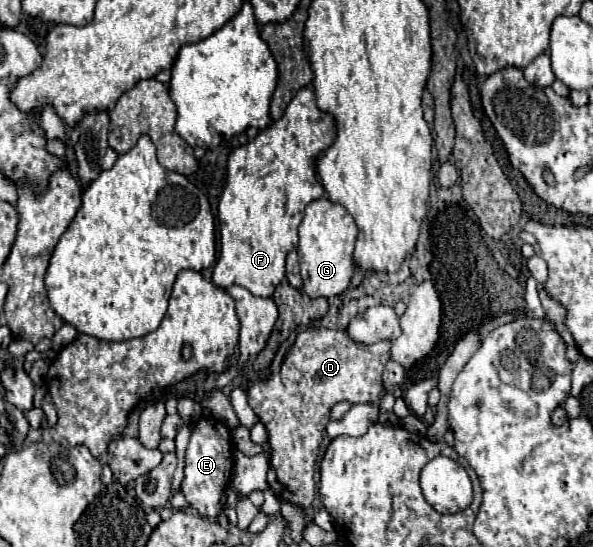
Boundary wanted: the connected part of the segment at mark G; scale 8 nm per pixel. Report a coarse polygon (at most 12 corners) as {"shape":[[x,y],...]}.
{"shape":[[326,197],[298,227],[302,291],[342,293],[358,227]]}

